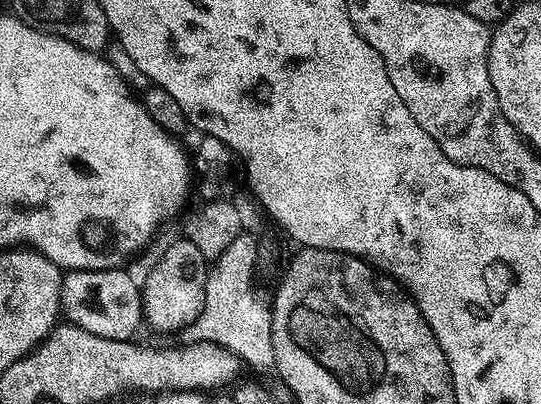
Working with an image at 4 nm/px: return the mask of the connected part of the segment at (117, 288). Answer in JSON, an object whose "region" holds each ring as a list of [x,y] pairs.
{"region":[[[65,271],[59,286],[59,311],[70,324],[85,329],[98,337],[132,340],[137,334],[137,326],[142,326],[142,288],[125,272],[112,271]]]}

